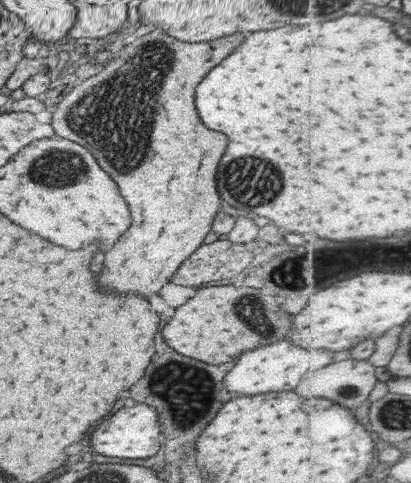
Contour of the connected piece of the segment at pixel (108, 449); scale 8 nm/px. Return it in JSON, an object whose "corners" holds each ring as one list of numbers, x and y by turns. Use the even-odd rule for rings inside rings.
{"corners":[[145,403,126,405,120,411,112,413,108,419,102,419,90,435,90,445,96,454,106,457,122,457,122,459,146,459,154,455,163,445,158,412,154,406]]}

